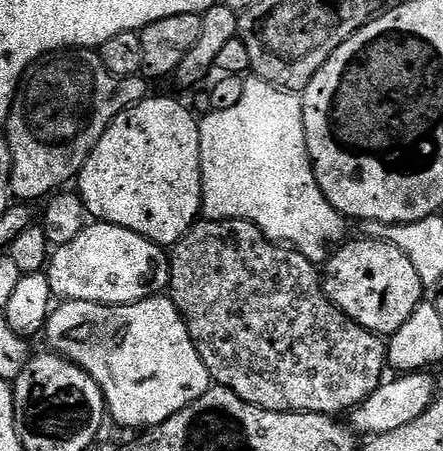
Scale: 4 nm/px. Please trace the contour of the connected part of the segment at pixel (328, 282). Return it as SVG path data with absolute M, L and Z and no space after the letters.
M366 236L360 239L360 242L344 241L327 259L323 291L331 299L331 303L341 312L348 314L358 326L363 326L380 336L396 334L401 324L405 324L405 320L413 316L419 303L424 301L423 281L421 276L417 276L417 268L413 268L413 263L409 261L409 256L405 256L405 252L393 248L393 244L388 242L376 242Z

